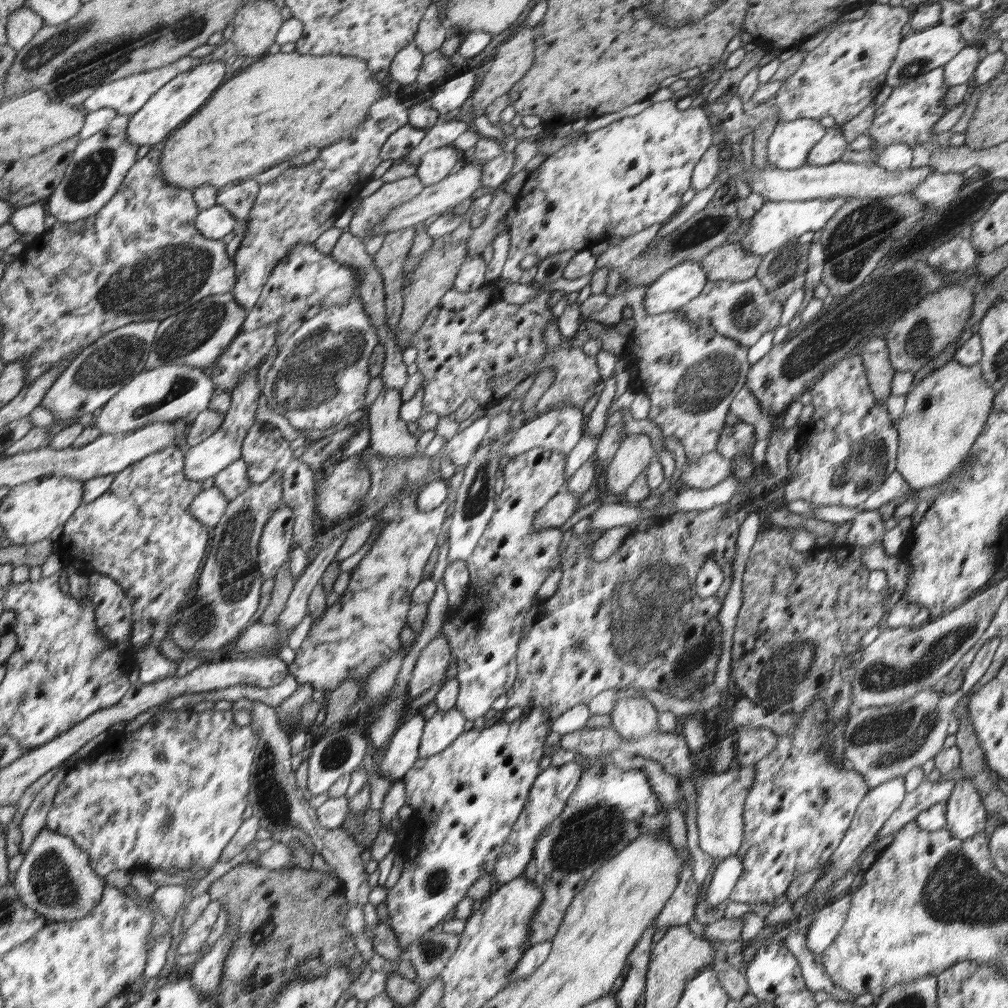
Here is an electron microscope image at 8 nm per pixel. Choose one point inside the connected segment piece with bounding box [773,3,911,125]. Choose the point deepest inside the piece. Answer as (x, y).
(840, 77)

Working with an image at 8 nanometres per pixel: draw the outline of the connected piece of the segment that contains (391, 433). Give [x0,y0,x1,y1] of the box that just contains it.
[368,388,416,456]

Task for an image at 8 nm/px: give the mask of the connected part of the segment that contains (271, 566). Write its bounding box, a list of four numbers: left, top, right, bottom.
[257,503,296,578]

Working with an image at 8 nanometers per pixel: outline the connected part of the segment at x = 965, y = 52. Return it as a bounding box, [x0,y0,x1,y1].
[944,45,983,86]

